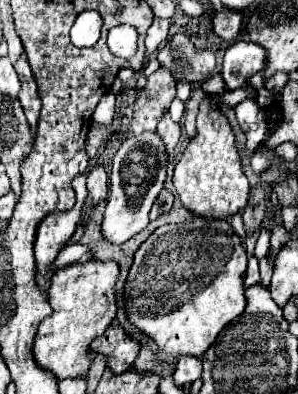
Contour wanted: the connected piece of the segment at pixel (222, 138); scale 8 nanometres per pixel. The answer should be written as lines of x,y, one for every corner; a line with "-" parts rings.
202,102
198,114
198,134
186,146
182,158
174,166
174,188
182,206
194,216
202,218
232,218
248,204
248,178
242,172
242,162
236,152
234,134
226,116
218,110
216,102

